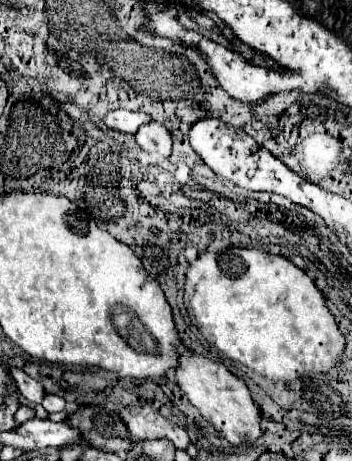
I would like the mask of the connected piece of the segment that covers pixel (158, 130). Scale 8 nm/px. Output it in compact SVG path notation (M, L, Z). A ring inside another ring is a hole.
M152 120L152 122L148 122L148 126L140 126L138 132L134 134L134 138L136 138L136 142L142 150L158 154L162 158L170 156L172 136L170 136L170 132L166 130L164 124Z

